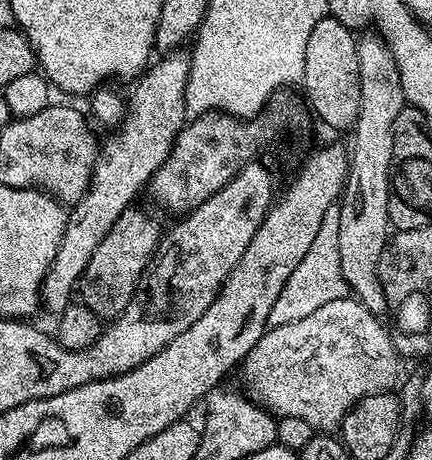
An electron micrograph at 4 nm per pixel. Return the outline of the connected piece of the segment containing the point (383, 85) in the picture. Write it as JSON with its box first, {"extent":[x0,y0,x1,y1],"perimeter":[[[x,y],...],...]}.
{"extent":[338,35,406,317],"perimeter":[[[379,35],[361,36],[357,40],[358,69],[360,71],[360,106],[356,124],[350,130],[350,160],[348,179],[338,202],[341,223],[338,245],[341,255],[342,275],[351,296],[366,307],[375,317],[389,316],[386,291],[380,282],[380,256],[390,240],[388,200],[392,194],[392,156],[394,155],[394,119],[398,111],[406,108],[404,92],[400,86],[398,67],[394,55]]]}

